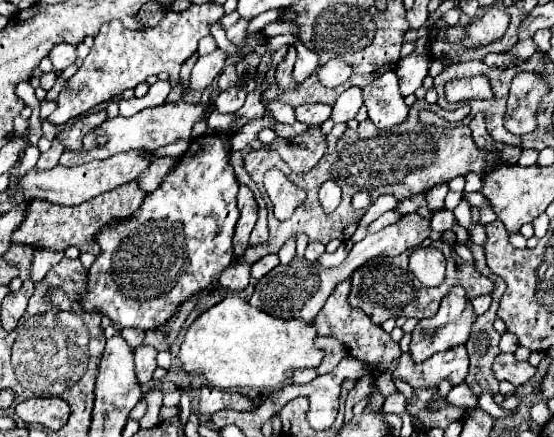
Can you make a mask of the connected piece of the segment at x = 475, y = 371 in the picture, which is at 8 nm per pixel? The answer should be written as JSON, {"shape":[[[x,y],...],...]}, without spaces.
{"shape":[[[497,275],[493,277],[495,281],[495,291],[493,291],[493,305],[483,313],[481,317],[475,319],[475,325],[471,329],[471,337],[465,343],[469,351],[469,373],[465,383],[473,389],[475,395],[479,395],[485,389],[491,389],[493,393],[499,391],[499,381],[493,375],[493,361],[501,353],[499,351],[499,339],[501,335],[493,329],[493,321],[497,317],[497,305],[501,295],[505,293],[505,281],[499,279]]]}

